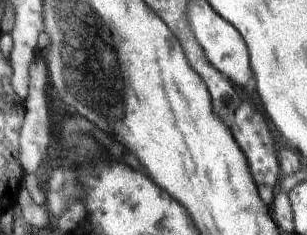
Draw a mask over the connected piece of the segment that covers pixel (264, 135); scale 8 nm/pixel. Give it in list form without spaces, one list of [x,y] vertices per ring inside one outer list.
[[[247,99],[239,105],[234,115],[231,133],[247,159],[253,181],[267,187],[277,185],[279,159],[267,121]]]

